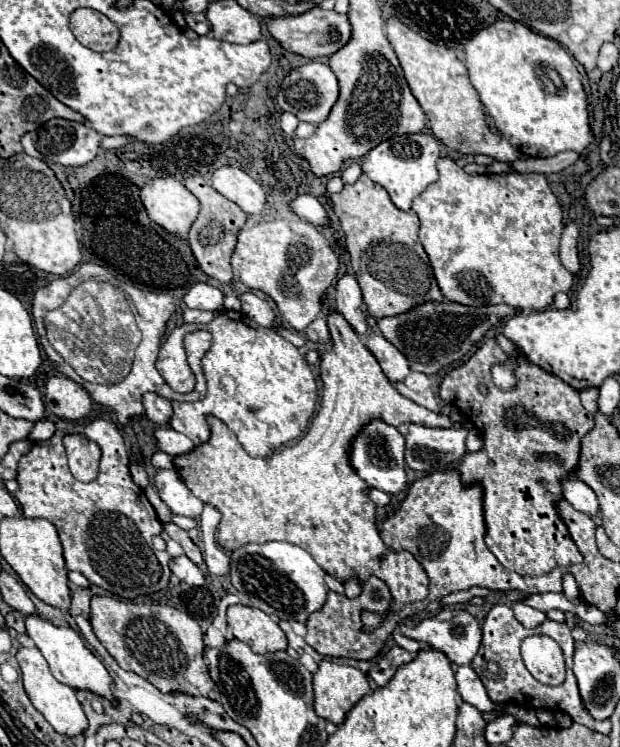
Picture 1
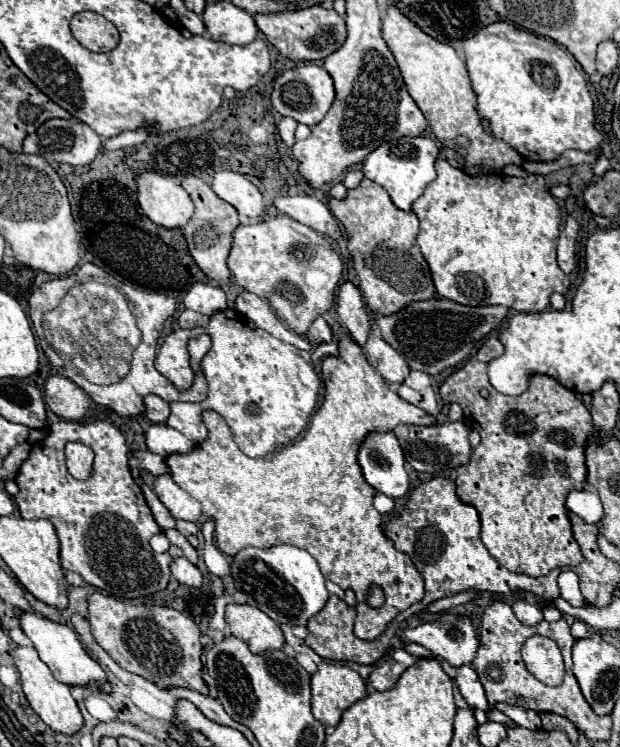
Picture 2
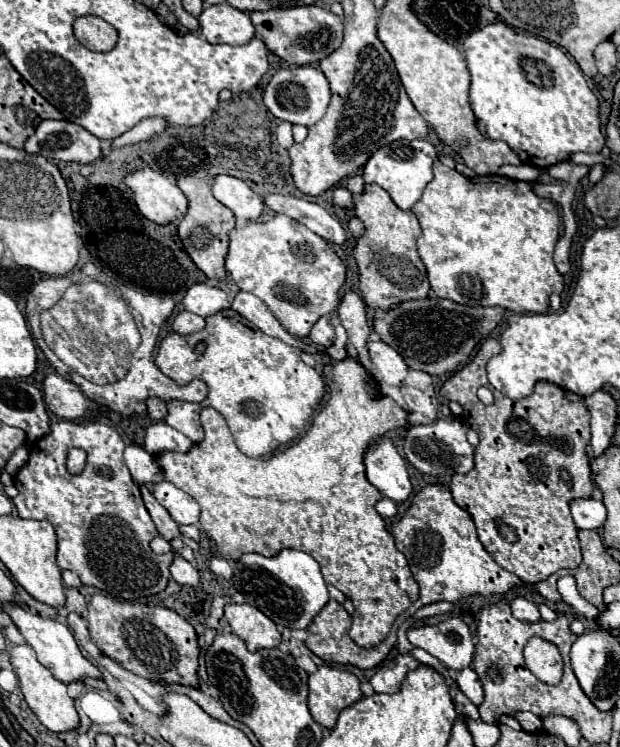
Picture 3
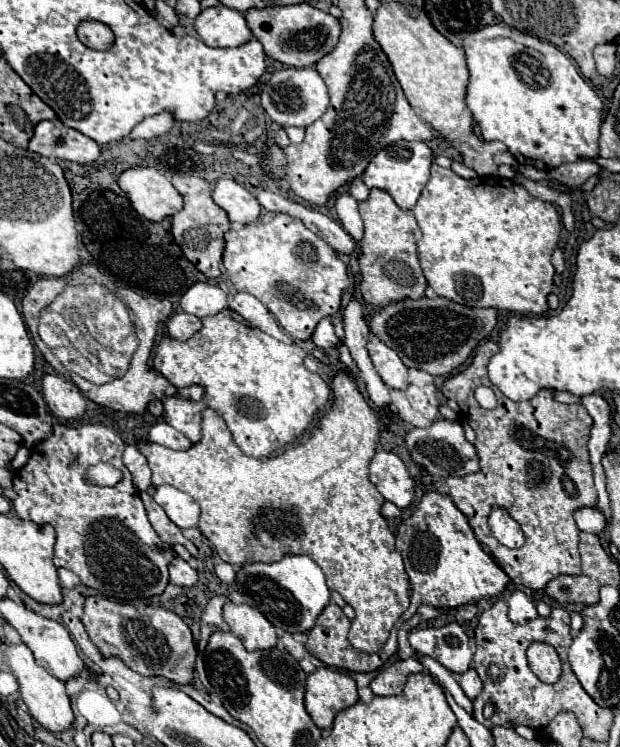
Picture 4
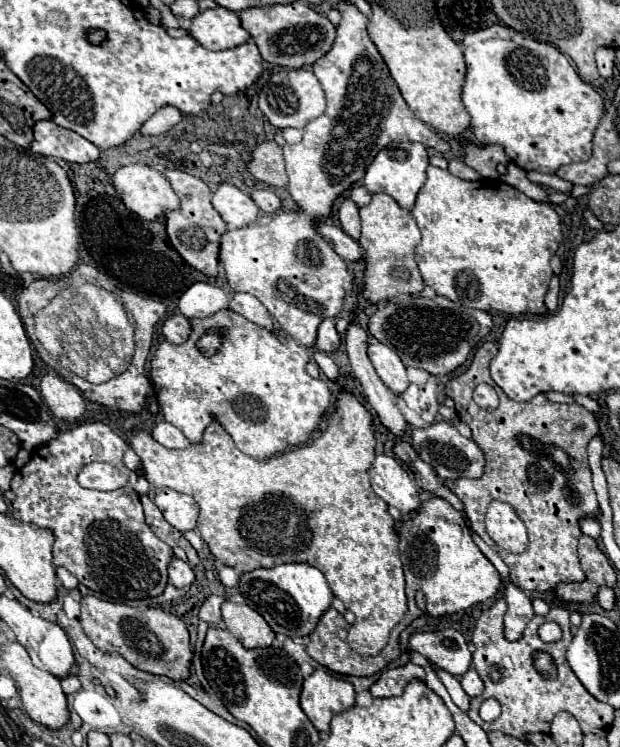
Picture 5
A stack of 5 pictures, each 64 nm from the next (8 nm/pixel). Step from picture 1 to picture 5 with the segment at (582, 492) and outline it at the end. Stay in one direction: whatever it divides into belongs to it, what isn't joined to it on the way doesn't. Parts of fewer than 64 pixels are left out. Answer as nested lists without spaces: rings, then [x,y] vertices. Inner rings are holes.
[[[584,516],[584,518],[580,520],[580,528],[582,528],[582,534],[592,536],[592,538],[600,538],[600,520],[598,520],[598,518]]]

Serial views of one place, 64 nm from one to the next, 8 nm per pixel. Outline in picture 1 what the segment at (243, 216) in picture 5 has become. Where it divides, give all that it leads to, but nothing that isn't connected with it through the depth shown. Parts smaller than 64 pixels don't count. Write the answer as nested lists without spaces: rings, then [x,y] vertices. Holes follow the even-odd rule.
[[[222,166],[212,174],[212,188],[236,202],[246,214],[260,214],[266,204],[262,186],[236,166]]]

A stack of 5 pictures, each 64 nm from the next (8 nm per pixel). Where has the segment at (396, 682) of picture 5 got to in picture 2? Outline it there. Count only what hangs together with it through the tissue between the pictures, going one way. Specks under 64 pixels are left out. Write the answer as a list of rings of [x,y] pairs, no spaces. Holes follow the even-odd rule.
[[[394,648],[370,674],[370,682],[376,690],[388,690],[396,684],[398,676],[414,664],[414,656],[410,656],[402,648]]]

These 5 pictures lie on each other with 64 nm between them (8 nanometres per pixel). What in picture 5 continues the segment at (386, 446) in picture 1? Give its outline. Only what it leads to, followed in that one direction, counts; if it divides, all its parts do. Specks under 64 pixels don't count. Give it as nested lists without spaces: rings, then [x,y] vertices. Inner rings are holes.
[[[378,454],[370,468],[372,490],[388,504],[398,508],[402,514],[408,514],[420,506],[418,488],[400,464],[400,460]]]

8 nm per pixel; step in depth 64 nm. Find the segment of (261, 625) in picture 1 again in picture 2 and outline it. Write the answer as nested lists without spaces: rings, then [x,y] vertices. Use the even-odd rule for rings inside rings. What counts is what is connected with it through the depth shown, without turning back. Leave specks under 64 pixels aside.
[[[230,604],[226,606],[226,622],[232,634],[250,646],[252,654],[280,650],[284,646],[280,626],[260,608],[248,604]]]

